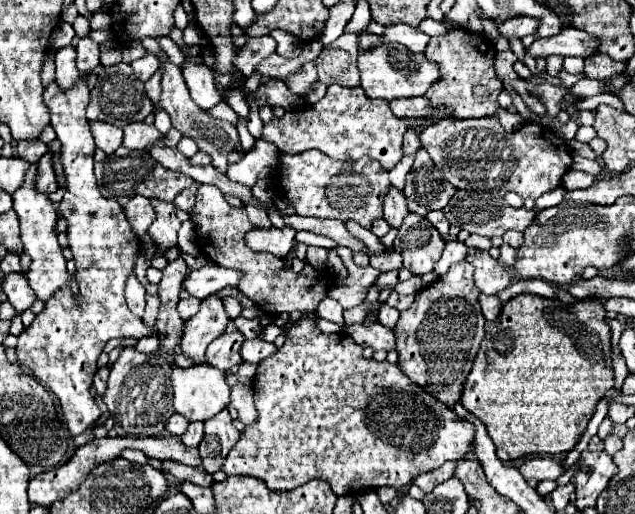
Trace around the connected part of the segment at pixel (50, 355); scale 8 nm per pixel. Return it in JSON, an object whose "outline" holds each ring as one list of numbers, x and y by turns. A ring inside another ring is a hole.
{"outline":[[84,73,78,83,62,93,56,83,44,91,44,103,50,111,50,125,54,127,60,143,60,163,66,175,66,193,58,203,58,215,66,219,68,247,76,261,74,281,78,283,78,299,72,287,60,287,36,315,30,327,26,327,16,345,18,363,28,367,30,373,50,389,62,407,62,417,72,435,80,435,98,417,100,409,90,395,90,385,104,345,114,337,140,339,150,335,152,329,136,319,124,299,124,287,128,277,134,273,134,263,140,251,140,239,134,235,130,221,126,219,116,199,100,195,94,177,94,137,86,119,88,87]]}

